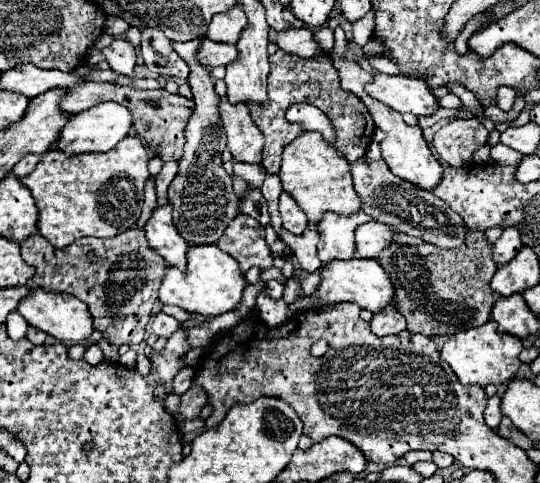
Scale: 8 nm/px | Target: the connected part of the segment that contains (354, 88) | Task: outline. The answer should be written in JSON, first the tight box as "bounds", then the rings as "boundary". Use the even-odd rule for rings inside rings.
{"bounds":[329,56,373,94],"boundary":[[[329,56],[337,74],[339,74],[339,82],[341,82],[341,88],[351,92],[351,94],[359,94],[359,90],[363,90],[365,84],[373,82],[373,76],[367,74],[355,60],[337,60],[333,56]]]}

